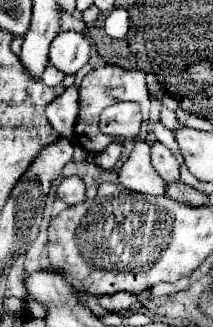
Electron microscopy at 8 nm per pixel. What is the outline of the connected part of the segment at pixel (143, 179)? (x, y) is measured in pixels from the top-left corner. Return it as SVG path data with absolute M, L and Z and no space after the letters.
M137 141L131 157L119 171L119 183L131 191L145 195L165 195L167 187L149 163L151 147L145 141Z

